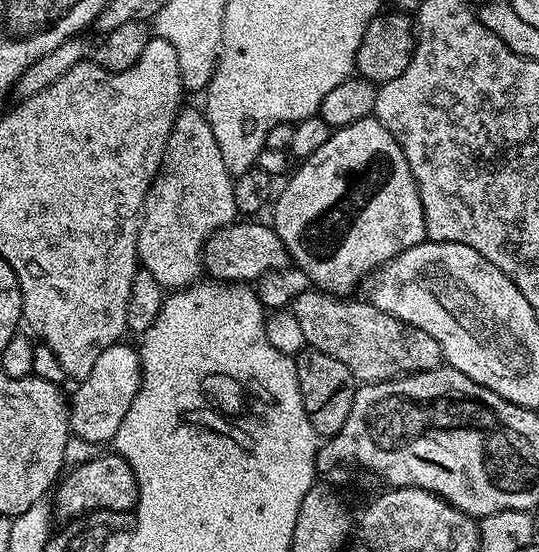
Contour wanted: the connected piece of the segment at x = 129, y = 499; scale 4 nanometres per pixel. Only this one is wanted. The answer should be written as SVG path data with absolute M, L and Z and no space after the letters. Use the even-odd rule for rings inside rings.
M99 454L92 455L90 460L84 464L76 463L71 473L66 473L65 479L58 485L57 493L59 497L56 498L53 508L56 513L59 512L63 518L78 518L86 516L88 512L121 512L124 514L130 513L135 505L139 502L139 487L135 481L133 470L129 466L129 462L125 462L119 456L108 454L108 456L99 456Z

